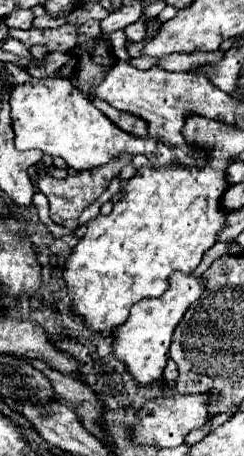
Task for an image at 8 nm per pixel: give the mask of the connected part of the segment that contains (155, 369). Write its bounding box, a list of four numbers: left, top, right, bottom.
[115,274,205,384]

